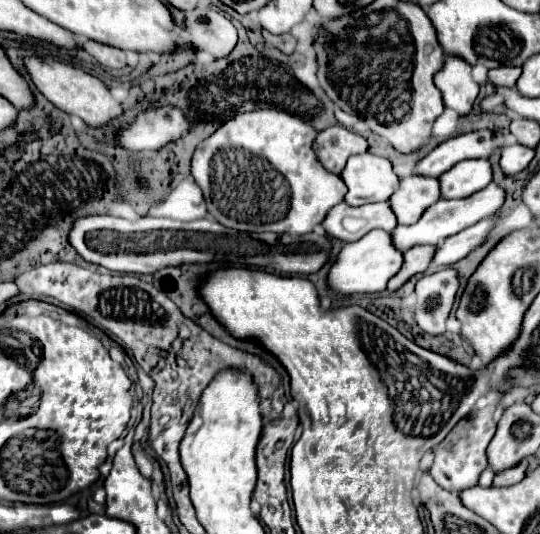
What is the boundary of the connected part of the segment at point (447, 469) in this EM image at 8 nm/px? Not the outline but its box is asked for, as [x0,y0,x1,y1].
[429,392,503,494]

